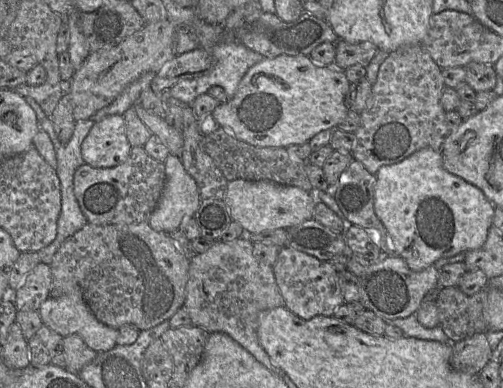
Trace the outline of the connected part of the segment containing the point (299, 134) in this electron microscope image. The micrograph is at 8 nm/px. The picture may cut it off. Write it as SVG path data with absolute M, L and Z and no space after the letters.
M281 55L265 58L246 72L233 98L218 104L211 118L236 139L256 147L286 148L290 145L305 144L321 131L338 129L339 123L349 113L347 93L350 84L345 70L320 66L309 56Z

